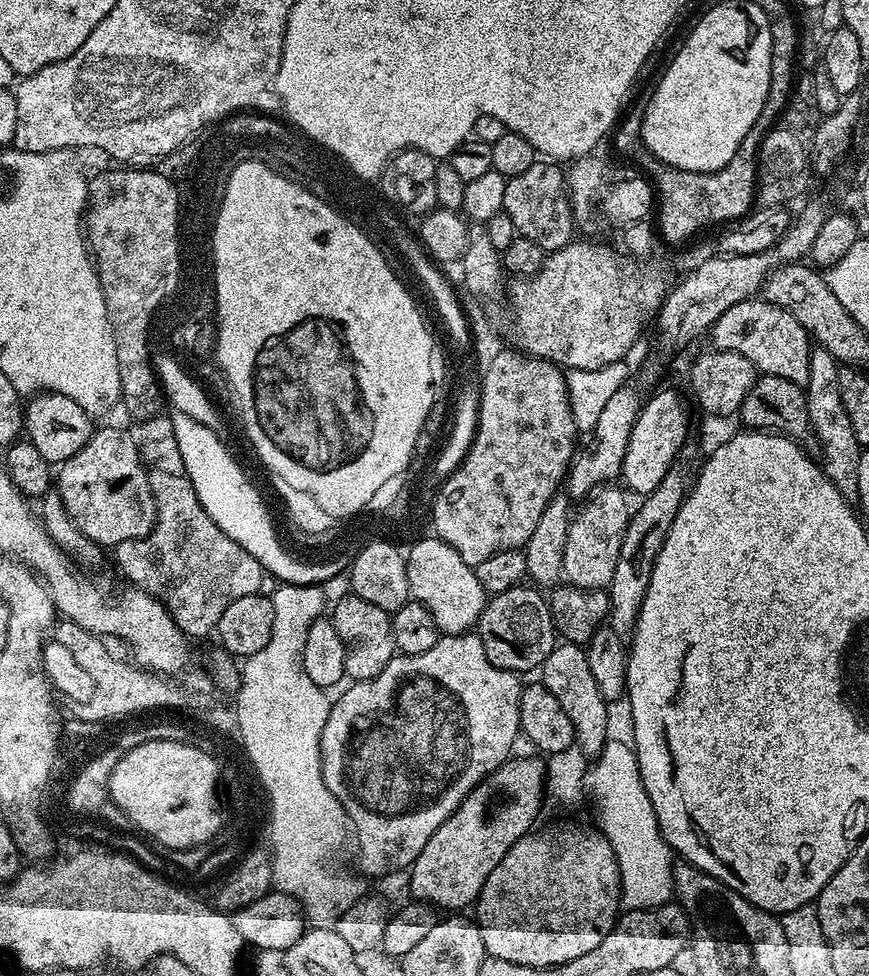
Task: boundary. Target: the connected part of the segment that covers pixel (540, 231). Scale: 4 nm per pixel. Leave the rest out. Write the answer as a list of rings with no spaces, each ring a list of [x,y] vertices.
[[[537,162],[524,173],[507,177],[504,212],[510,214],[516,235],[530,238],[530,242],[542,246],[545,254],[562,250],[562,246],[572,243],[572,231],[578,228],[576,218],[572,215],[568,177],[565,169],[556,162]]]

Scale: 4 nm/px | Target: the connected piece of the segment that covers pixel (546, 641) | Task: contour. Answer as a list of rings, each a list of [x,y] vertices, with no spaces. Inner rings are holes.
[[[536,586],[511,588],[491,597],[480,615],[478,635],[486,650],[486,658],[494,662],[494,666],[517,674],[535,673],[558,643],[545,593]]]

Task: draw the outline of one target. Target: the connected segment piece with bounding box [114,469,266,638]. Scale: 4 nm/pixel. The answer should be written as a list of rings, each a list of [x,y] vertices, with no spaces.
[[[151,469],[148,474],[150,482],[150,494],[154,494],[154,506],[156,507],[156,521],[150,530],[150,534],[140,537],[138,540],[127,540],[115,545],[116,564],[127,583],[134,588],[141,588],[146,594],[150,594],[163,606],[174,618],[176,625],[184,631],[189,638],[195,636],[212,636],[218,626],[218,618],[226,611],[230,602],[238,602],[238,598],[255,596],[266,581],[266,573],[260,563],[252,557],[230,534],[226,534],[206,514],[202,502],[198,502],[198,494],[194,494],[194,486],[185,475],[164,474],[162,470]]]

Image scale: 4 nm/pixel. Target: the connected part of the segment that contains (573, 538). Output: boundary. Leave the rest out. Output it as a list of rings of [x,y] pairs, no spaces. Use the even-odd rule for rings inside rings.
[[[609,482],[596,488],[575,509],[572,524],[568,527],[563,574],[563,579],[573,588],[607,589],[610,578],[614,578],[614,566],[618,566],[618,554],[622,550],[622,538],[630,515],[629,497],[623,487],[616,486]]]

